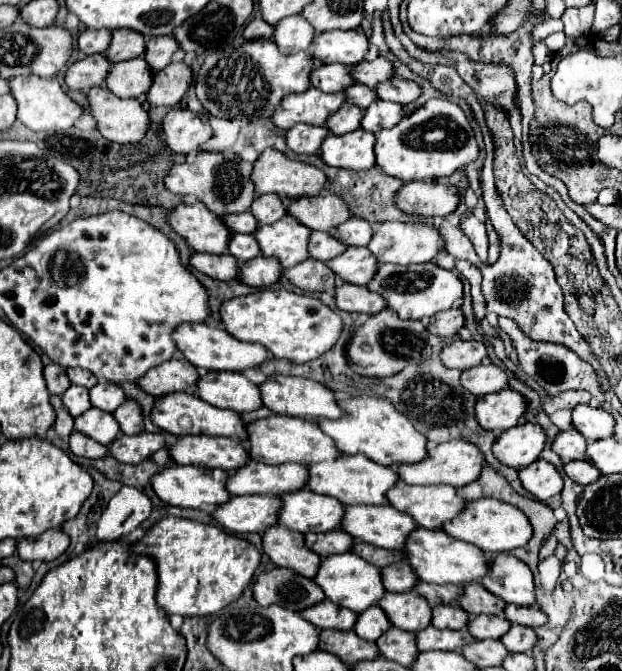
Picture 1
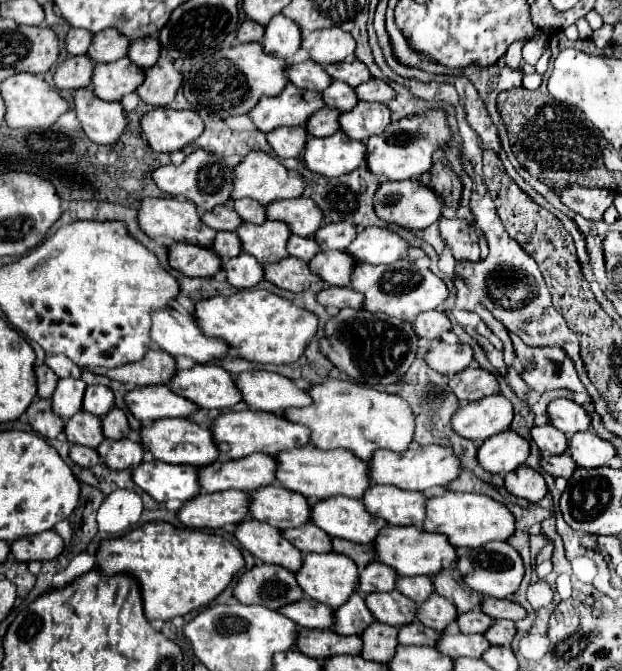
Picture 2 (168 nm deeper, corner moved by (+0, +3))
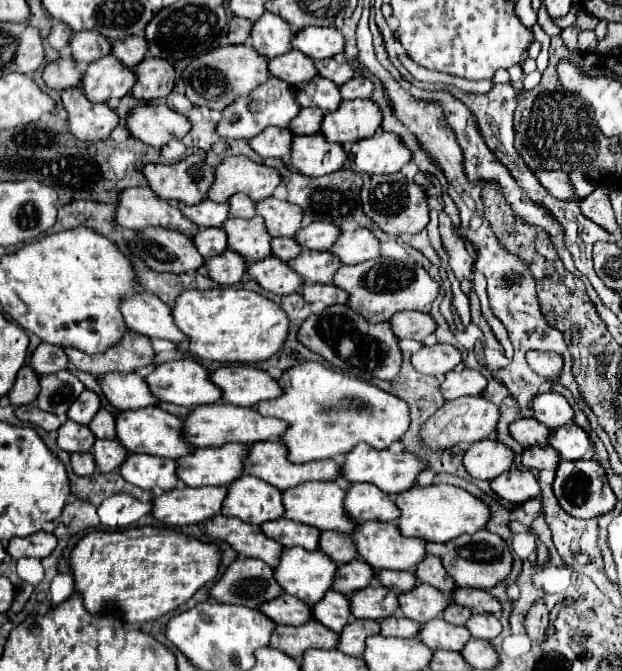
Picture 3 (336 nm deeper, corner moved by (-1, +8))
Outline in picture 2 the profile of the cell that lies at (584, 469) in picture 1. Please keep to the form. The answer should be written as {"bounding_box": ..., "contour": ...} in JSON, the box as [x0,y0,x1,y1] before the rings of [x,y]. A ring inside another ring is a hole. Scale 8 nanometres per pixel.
{"bounding_box":[540,453,576,479],"contour":[[[564,453],[564,455],[542,455],[540,467],[554,477],[568,479],[568,477],[572,477],[576,463],[572,461],[572,457],[568,457],[568,453]]]}

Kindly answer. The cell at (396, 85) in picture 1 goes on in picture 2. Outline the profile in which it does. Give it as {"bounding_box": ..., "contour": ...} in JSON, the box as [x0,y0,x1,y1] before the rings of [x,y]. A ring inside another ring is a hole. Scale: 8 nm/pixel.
{"bounding_box":[356,79,394,103],"contour":[[[370,79],[368,83],[362,83],[356,87],[356,97],[360,101],[378,101],[378,103],[388,103],[394,97],[394,91],[388,83],[380,79]]]}

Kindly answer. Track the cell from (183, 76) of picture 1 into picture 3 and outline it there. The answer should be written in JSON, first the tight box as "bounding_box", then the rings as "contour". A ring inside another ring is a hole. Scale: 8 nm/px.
{"bounding_box":[133,56,175,102],"contour":[[[147,56],[137,68],[137,84],[133,86],[133,96],[143,102],[153,102],[171,94],[175,84],[175,68],[163,58]]]}

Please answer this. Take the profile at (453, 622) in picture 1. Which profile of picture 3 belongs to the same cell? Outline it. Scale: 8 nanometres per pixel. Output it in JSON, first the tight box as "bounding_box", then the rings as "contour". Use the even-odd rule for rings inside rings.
{"bounding_box":[399,584,451,624],"contour":[[[421,584],[409,594],[399,594],[399,602],[403,614],[419,624],[427,624],[429,620],[439,616],[447,606],[451,606],[451,598],[429,584]]]}

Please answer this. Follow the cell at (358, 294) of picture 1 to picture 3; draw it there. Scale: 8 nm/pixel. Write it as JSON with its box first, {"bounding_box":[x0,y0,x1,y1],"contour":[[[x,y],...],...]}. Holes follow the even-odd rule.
{"bounding_box":[301,284,349,306],"contour":[[[313,284],[313,286],[303,286],[301,290],[303,298],[307,302],[325,302],[327,306],[331,304],[345,304],[349,300],[349,294],[341,290],[335,284]]]}

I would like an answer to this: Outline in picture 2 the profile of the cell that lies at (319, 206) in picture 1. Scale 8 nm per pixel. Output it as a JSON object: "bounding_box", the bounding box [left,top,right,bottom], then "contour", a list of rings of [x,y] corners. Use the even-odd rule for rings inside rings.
{"bounding_box":[266,197,324,237],"contour":[[[296,197],[296,199],[280,199],[270,203],[266,207],[266,219],[284,221],[290,227],[292,235],[310,237],[314,235],[314,231],[322,227],[324,215],[314,201],[306,197]]]}

